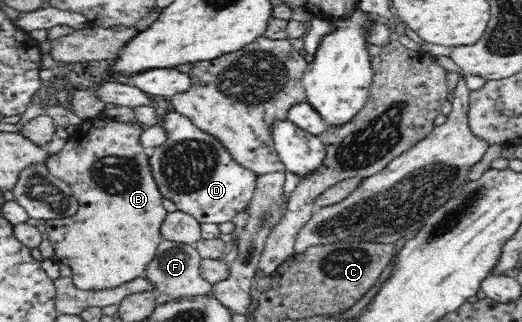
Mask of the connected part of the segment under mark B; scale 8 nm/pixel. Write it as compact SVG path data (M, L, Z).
M103 116L89 117L71 130L60 152L49 155L45 160L49 172L71 187L72 196L79 203L77 213L69 219L45 222L45 231L53 247L52 260L69 266L73 272L71 279L77 288L96 291L119 286L143 277L145 268L155 259L157 247L162 241L161 224L167 212L150 171L149 151L140 145L138 139L142 130L133 123L116 122Z

